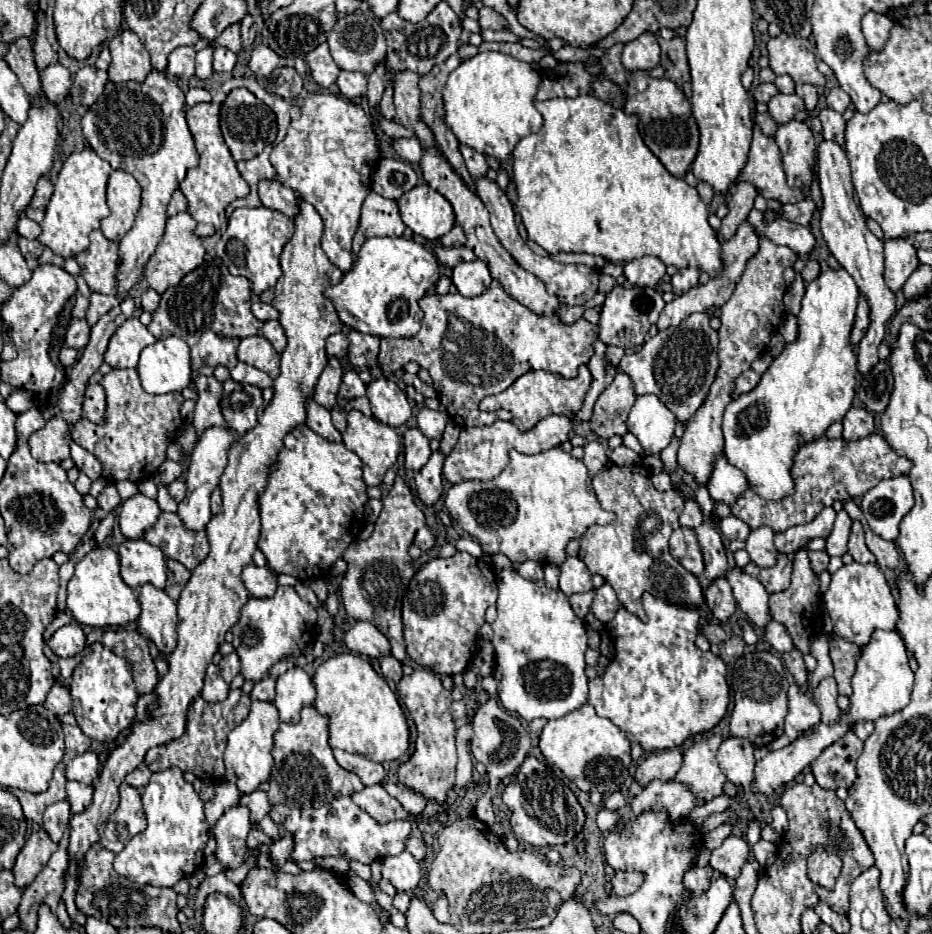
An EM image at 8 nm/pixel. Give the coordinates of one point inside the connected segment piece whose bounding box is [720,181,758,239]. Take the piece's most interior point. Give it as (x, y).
(741, 201)

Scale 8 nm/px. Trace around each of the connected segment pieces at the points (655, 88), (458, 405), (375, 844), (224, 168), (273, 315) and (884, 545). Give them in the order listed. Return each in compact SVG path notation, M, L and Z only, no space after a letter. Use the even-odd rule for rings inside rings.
M646 75L648 87L644 91L638 91L632 83L626 91L626 103L624 111L634 113L640 119L640 135L648 149L662 161L662 165L676 177L684 177L688 167L692 165L696 151L698 151L698 125L692 115L690 103L684 97L684 93L676 87L674 81L662 77L652 79Z
M494 281L484 295L474 299L452 293L428 293L420 299L420 307L424 311L420 333L412 339L382 339L380 367L384 371L398 371L404 363L414 361L428 369L440 393L440 403L458 425L468 423L466 413L474 425L492 425L498 415L480 411L478 403L488 395L508 389L520 375L532 369L546 369L566 379L576 377L578 367L588 363L594 355L592 345L598 337L598 325L584 317L566 325L560 321L558 313L538 315L512 299L498 281ZM476 337L484 341L474 341Z
M336 797L332 803L322 805L318 809L290 809L284 805L272 805L268 815L276 825L282 825L294 837L294 849L290 859L310 861L314 857L342 857L354 859L370 865L376 855L380 859L388 855L398 855L406 849L406 841L410 835L402 835L402 825L410 825L412 819L398 819L390 823L378 823L364 809L360 809L350 797Z
M198 103L186 111L186 121L194 135L196 149L200 153L200 163L198 167L188 169L186 179L180 183L180 191L188 199L188 213L196 219L196 235L210 237L226 223L224 209L234 199L248 195L248 183L242 179L240 171L236 169L236 161L232 159L222 139L220 105L218 103Z
M256 301L252 303L252 313L260 319L260 321L268 321L268 319L278 319L278 311L268 305L268 303L262 303L262 301Z
M866 529L866 545L876 555L880 567L896 569L896 565L900 561L900 553L898 553L898 547L892 541L884 541L876 533L872 533L870 529Z

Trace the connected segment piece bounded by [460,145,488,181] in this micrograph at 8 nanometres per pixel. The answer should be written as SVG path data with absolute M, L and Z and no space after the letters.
M464 145L460 147L460 151L462 151L462 157L464 157L464 161L466 161L466 167L468 167L470 177L472 177L474 181L486 177L486 173L488 173L488 163L486 163L484 155L480 155L478 151L472 151L470 147L464 147Z

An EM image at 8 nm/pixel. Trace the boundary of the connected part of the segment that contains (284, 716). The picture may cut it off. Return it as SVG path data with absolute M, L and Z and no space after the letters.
M292 667L284 675L278 677L276 683L276 699L274 705L280 711L282 723L298 723L302 707L314 703L316 691L312 687L312 679L306 671Z

